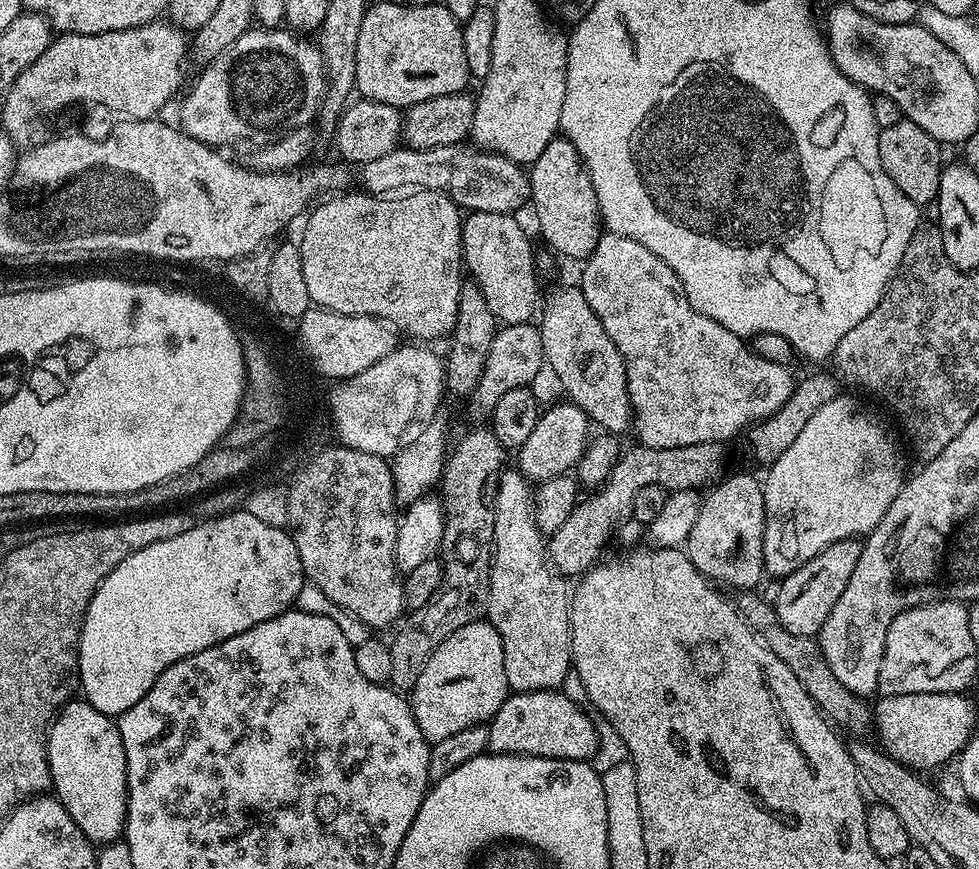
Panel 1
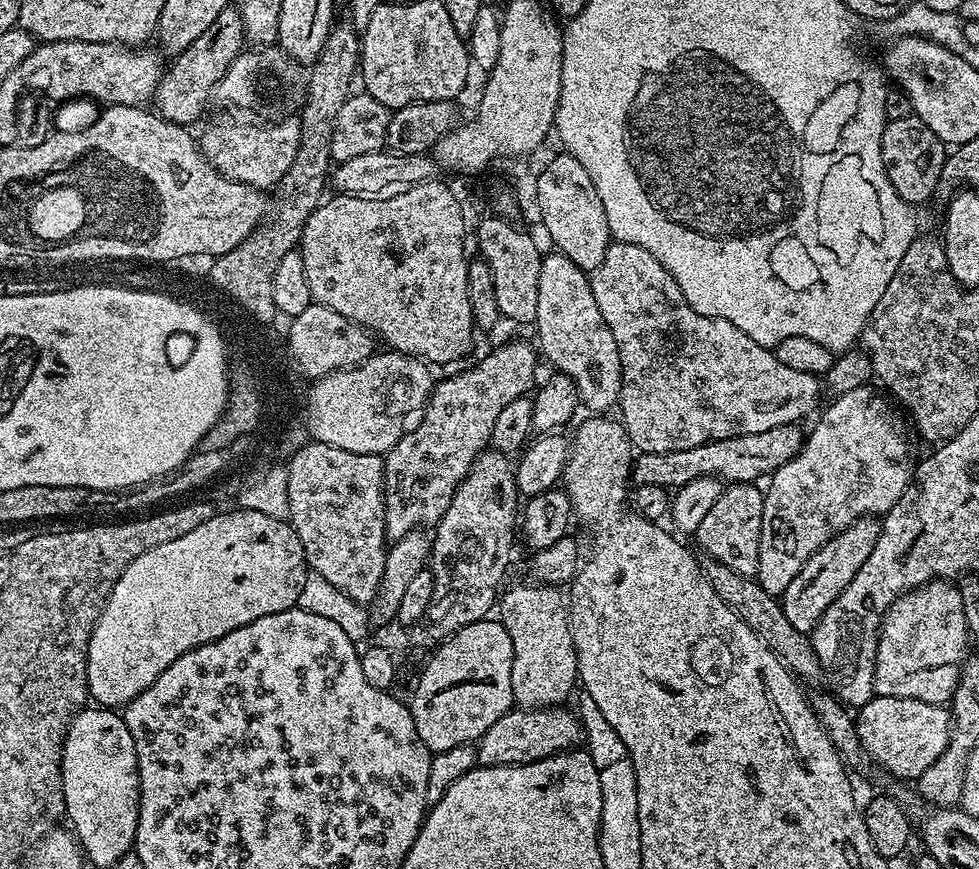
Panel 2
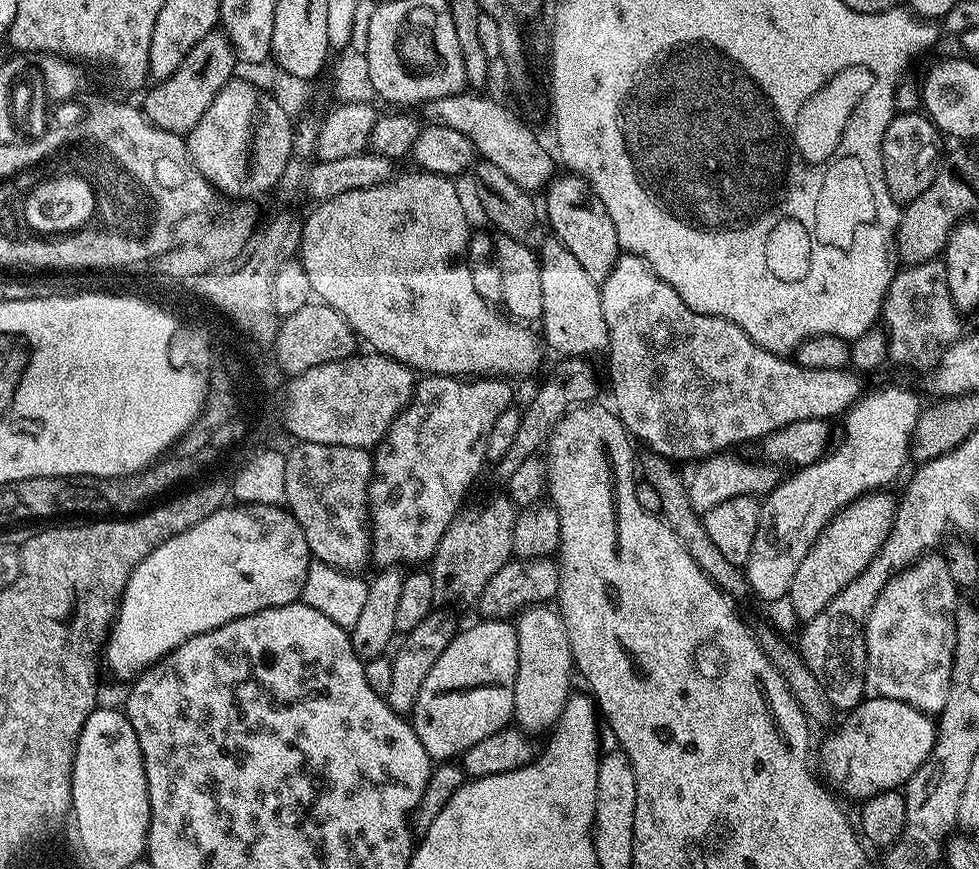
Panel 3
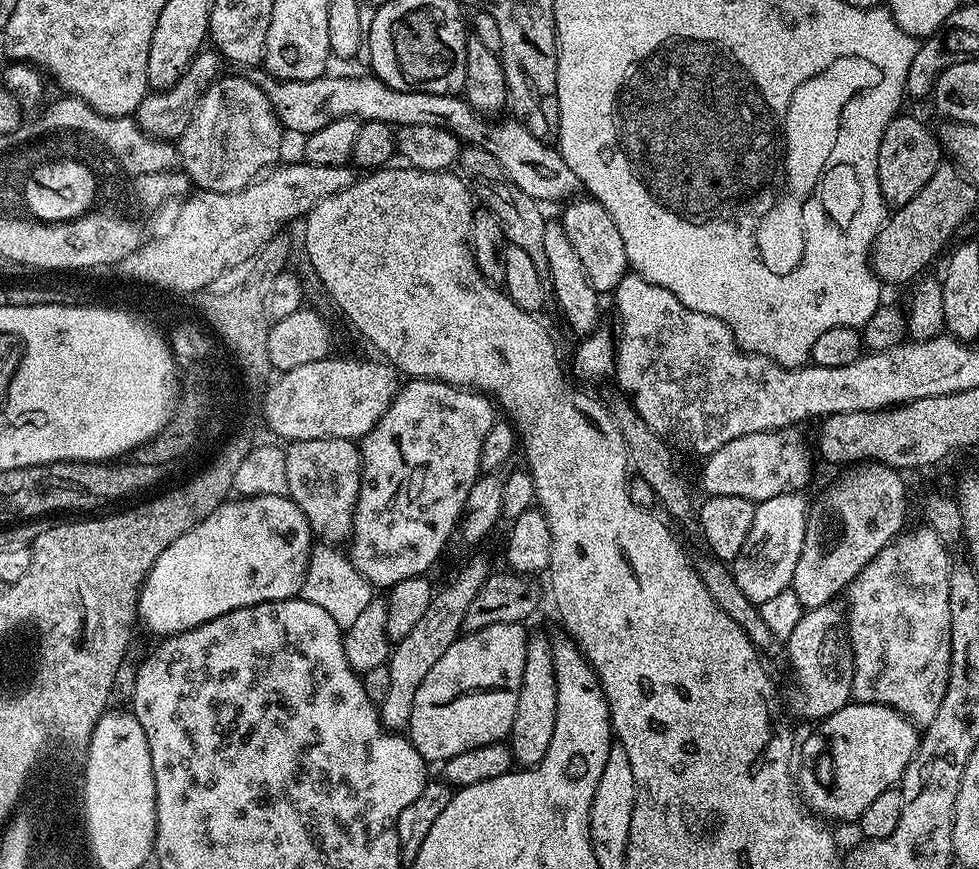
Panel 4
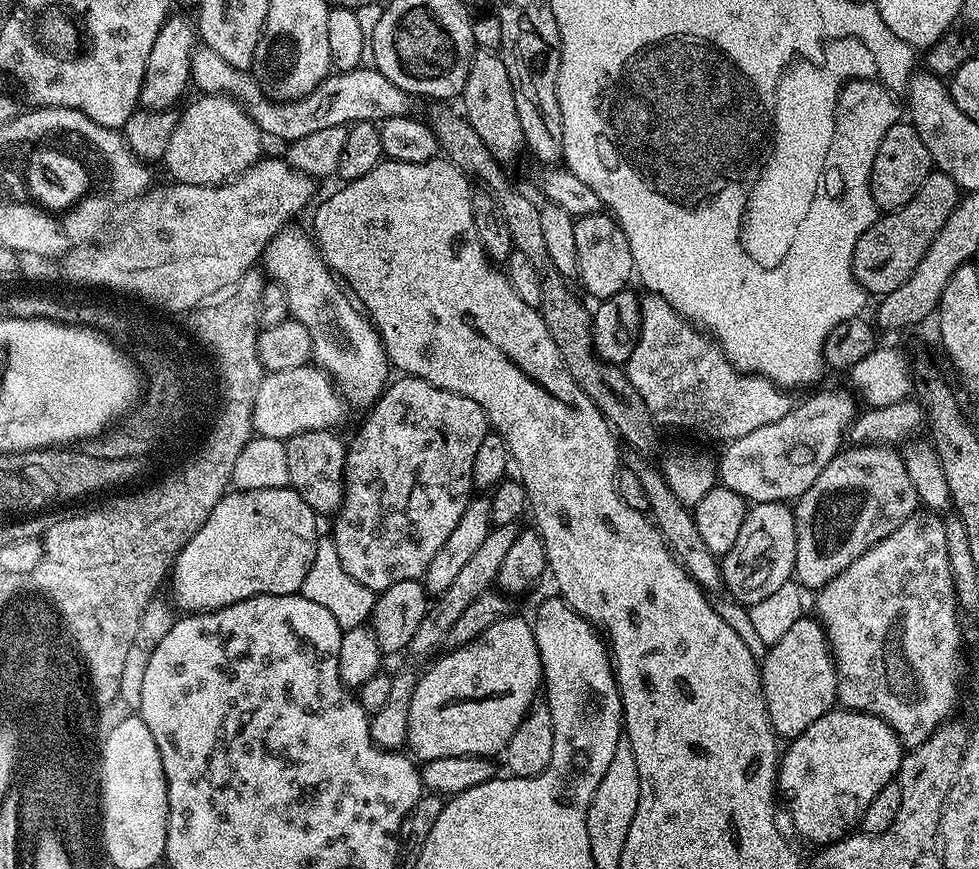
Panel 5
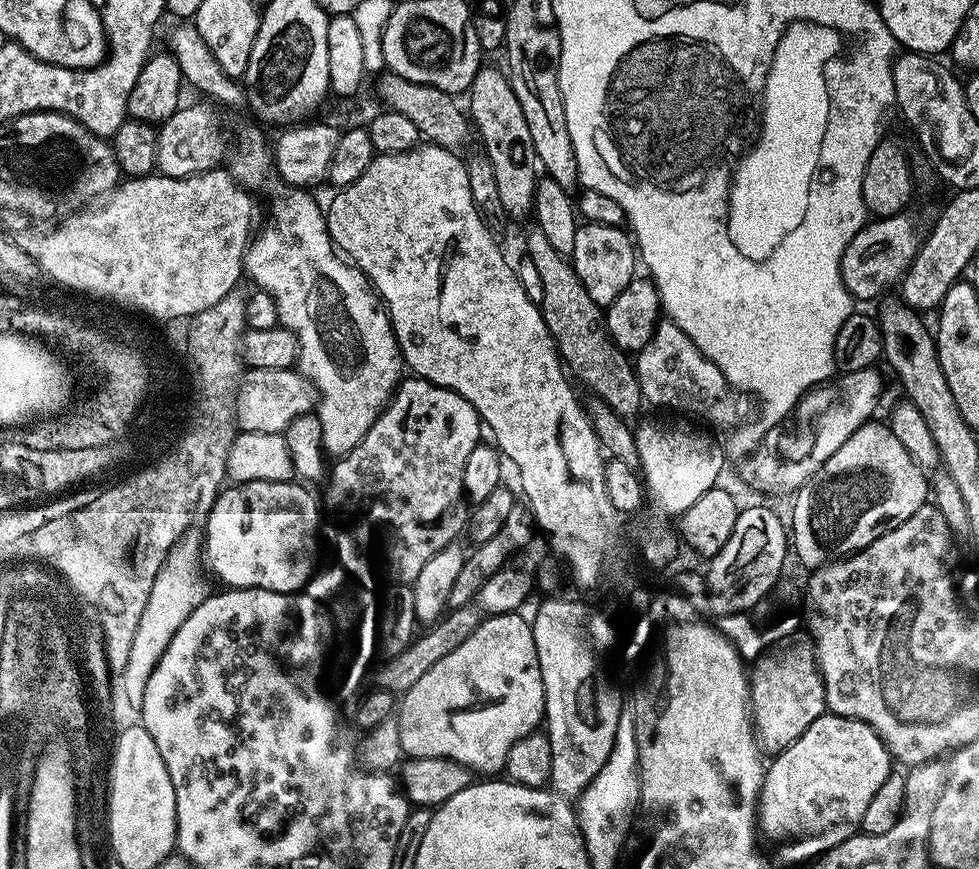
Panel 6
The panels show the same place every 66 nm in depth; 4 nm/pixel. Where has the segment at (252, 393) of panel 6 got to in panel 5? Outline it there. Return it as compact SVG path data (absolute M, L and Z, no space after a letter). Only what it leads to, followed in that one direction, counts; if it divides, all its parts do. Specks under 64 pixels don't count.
M311 363L294 370L278 370L265 375L254 398L252 426L259 435L286 441L294 434L310 430L335 429L344 420L346 401L331 376Z

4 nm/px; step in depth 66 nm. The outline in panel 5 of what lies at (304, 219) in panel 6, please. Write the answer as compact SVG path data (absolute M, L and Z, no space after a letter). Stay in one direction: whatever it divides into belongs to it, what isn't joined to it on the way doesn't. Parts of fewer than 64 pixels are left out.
M285 226L266 246L263 271L286 290L291 319L302 322L306 330L310 330L315 367L324 369L332 377L349 405L367 409L379 400L390 383L384 342L371 319L357 307L345 285L320 257L315 239L305 229L304 233L292 227Z

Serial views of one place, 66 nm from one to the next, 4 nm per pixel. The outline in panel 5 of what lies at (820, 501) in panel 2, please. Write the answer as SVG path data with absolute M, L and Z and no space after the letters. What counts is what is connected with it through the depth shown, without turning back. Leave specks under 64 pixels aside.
M787 503L752 504L734 546L719 561L727 594L751 606L793 579L796 570L796 514Z

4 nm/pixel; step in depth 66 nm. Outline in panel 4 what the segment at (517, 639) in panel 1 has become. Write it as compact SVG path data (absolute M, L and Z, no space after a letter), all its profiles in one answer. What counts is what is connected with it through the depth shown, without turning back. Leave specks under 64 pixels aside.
M533 635L526 650L526 670L522 674L522 690L518 696L518 710L514 714L514 726L510 733L513 761L521 769L536 768L550 750L550 738L554 738L554 722L558 710L558 686L556 667L552 656L551 639Z

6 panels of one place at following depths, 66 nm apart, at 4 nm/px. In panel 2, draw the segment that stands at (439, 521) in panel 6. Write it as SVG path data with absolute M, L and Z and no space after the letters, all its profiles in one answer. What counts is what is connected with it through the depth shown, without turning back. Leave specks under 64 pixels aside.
M524 340L500 344L473 368L435 381L419 417L420 425L409 427L384 456L384 525L389 541L415 532L424 524L435 526L446 514L446 506L450 506L450 498L454 498L454 490L474 458L491 445L499 412L514 398L533 391L538 352L532 348Z

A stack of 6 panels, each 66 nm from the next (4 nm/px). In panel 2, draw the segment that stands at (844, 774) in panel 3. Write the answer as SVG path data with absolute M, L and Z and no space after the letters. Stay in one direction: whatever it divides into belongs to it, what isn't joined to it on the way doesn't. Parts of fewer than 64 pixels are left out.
M873 695L870 702L862 705L854 716L857 736L877 765L881 764L890 775L900 782L915 782L946 750L952 713L945 705L922 702L914 698Z

